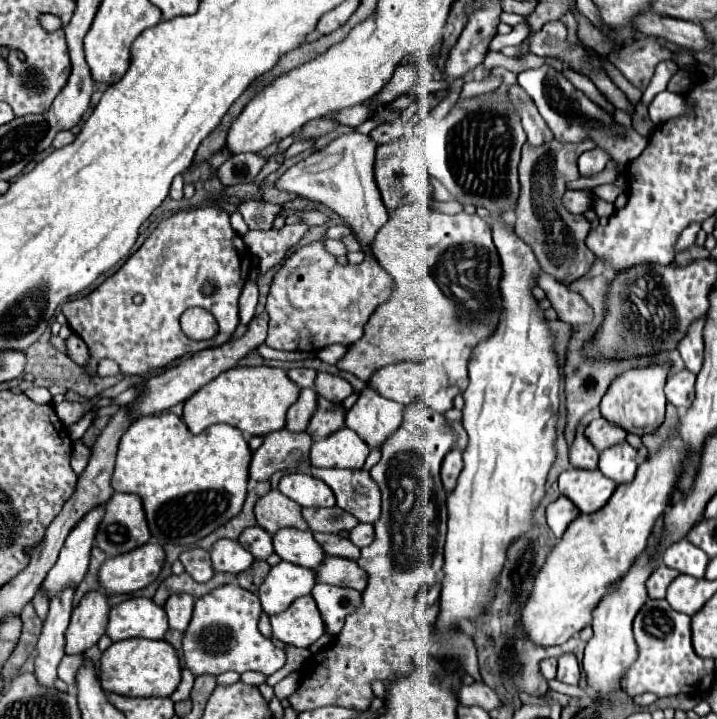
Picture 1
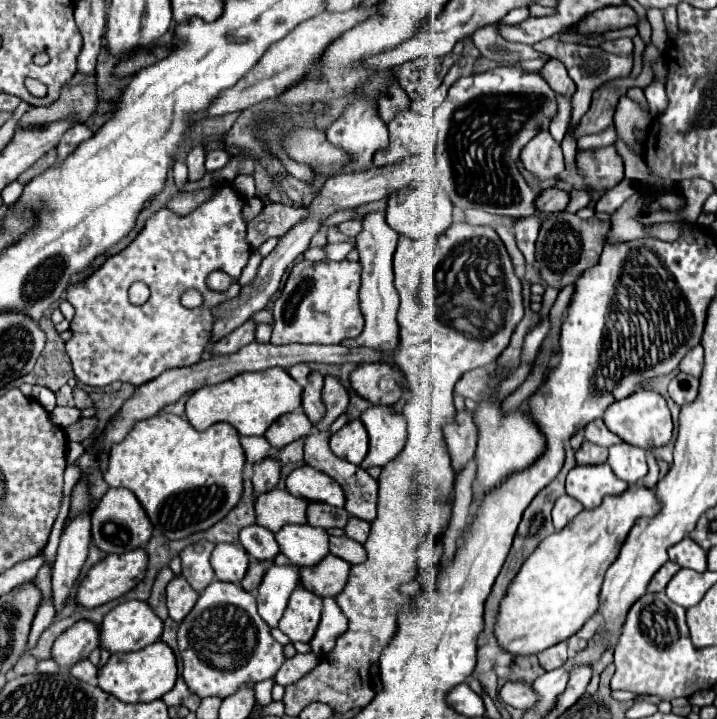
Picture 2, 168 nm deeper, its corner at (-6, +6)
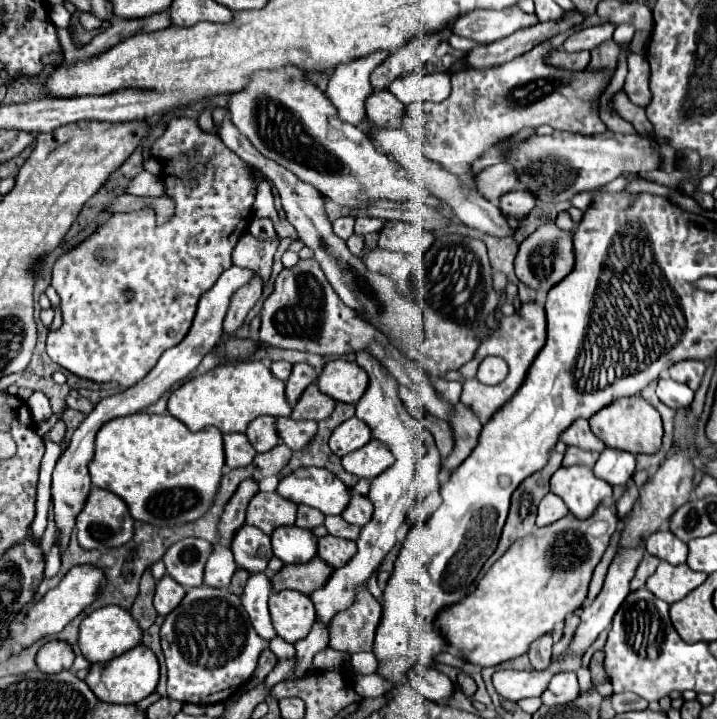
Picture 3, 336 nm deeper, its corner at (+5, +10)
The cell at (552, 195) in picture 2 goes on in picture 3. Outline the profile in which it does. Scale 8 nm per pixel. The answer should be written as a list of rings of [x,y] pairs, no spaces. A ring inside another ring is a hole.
[[[517,190],[517,192],[507,192],[505,196],[499,198],[499,208],[505,216],[513,218],[525,218],[533,206],[535,206],[535,196],[527,190]]]

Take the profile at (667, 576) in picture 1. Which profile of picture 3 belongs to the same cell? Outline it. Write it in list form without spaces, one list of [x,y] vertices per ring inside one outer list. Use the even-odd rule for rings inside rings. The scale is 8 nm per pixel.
[[[645,554],[643,560],[641,560],[641,564],[637,566],[637,572],[635,572],[633,580],[631,580],[631,590],[641,588],[641,586],[645,584],[645,580],[655,572],[655,568],[659,566],[659,562],[661,562],[659,558],[655,558],[655,556],[651,556],[651,554]]]

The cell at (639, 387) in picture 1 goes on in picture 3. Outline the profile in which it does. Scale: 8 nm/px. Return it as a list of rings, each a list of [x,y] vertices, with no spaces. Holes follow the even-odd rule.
[[[641,396],[621,398],[609,404],[601,412],[597,412],[597,416],[591,416],[589,424],[591,424],[593,434],[609,448],[621,448],[631,454],[655,454],[661,448],[661,438],[663,438],[661,416]]]

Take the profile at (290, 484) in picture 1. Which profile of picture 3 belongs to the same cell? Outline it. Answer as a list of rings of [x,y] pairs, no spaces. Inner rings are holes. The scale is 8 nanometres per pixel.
[[[299,468],[279,482],[277,492],[295,504],[307,504],[323,514],[341,514],[351,500],[351,490],[325,468]]]

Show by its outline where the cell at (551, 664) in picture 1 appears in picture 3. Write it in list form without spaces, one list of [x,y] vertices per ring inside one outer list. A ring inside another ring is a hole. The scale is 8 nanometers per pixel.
[[[550,636],[538,638],[531,644],[527,654],[535,670],[545,670],[552,658],[553,639]]]

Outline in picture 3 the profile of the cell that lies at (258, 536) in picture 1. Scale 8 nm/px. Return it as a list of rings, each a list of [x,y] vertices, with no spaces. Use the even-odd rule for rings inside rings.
[[[249,524],[237,530],[233,544],[231,544],[231,552],[235,556],[237,566],[245,568],[249,574],[265,572],[267,562],[273,558],[269,536]]]

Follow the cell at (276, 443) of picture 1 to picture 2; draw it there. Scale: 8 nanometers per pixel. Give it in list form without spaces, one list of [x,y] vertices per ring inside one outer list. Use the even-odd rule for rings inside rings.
[[[272,454],[272,456],[268,456],[268,460],[260,460],[260,464],[254,464],[252,470],[254,470],[252,484],[254,484],[256,496],[258,496],[262,492],[272,490],[278,484],[282,462]]]

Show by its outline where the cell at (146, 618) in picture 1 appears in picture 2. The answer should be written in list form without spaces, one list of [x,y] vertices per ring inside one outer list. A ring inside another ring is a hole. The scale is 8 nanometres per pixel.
[[[128,600],[114,606],[102,620],[100,646],[110,652],[132,652],[160,640],[164,622],[142,600]]]

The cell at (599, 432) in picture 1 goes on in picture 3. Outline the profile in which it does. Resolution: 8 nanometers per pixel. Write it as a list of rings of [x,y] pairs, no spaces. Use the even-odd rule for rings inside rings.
[[[587,420],[573,422],[573,426],[569,426],[561,434],[561,442],[565,442],[567,446],[577,446],[583,450],[597,450],[597,452],[601,452],[605,448],[605,444],[597,436],[593,436]]]

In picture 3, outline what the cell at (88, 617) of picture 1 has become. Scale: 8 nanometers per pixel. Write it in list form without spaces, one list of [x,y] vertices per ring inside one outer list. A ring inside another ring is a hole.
[[[47,642],[37,652],[37,668],[45,674],[57,674],[61,670],[69,670],[75,660],[75,654],[67,642]]]

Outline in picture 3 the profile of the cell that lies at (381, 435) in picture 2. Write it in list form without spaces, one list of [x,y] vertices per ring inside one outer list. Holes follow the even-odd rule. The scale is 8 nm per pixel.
[[[371,440],[361,450],[355,450],[341,458],[341,464],[349,474],[355,474],[357,478],[367,478],[367,480],[373,480],[375,476],[385,472],[393,462],[395,462],[393,454],[379,440]]]

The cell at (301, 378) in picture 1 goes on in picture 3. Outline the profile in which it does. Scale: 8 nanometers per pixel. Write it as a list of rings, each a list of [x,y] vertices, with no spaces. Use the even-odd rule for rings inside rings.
[[[271,362],[271,366],[269,366],[269,368],[271,368],[271,372],[273,372],[279,380],[283,380],[283,382],[285,382],[285,380],[289,378],[289,374],[291,374],[291,368],[293,368],[293,366],[291,366],[289,362]]]

